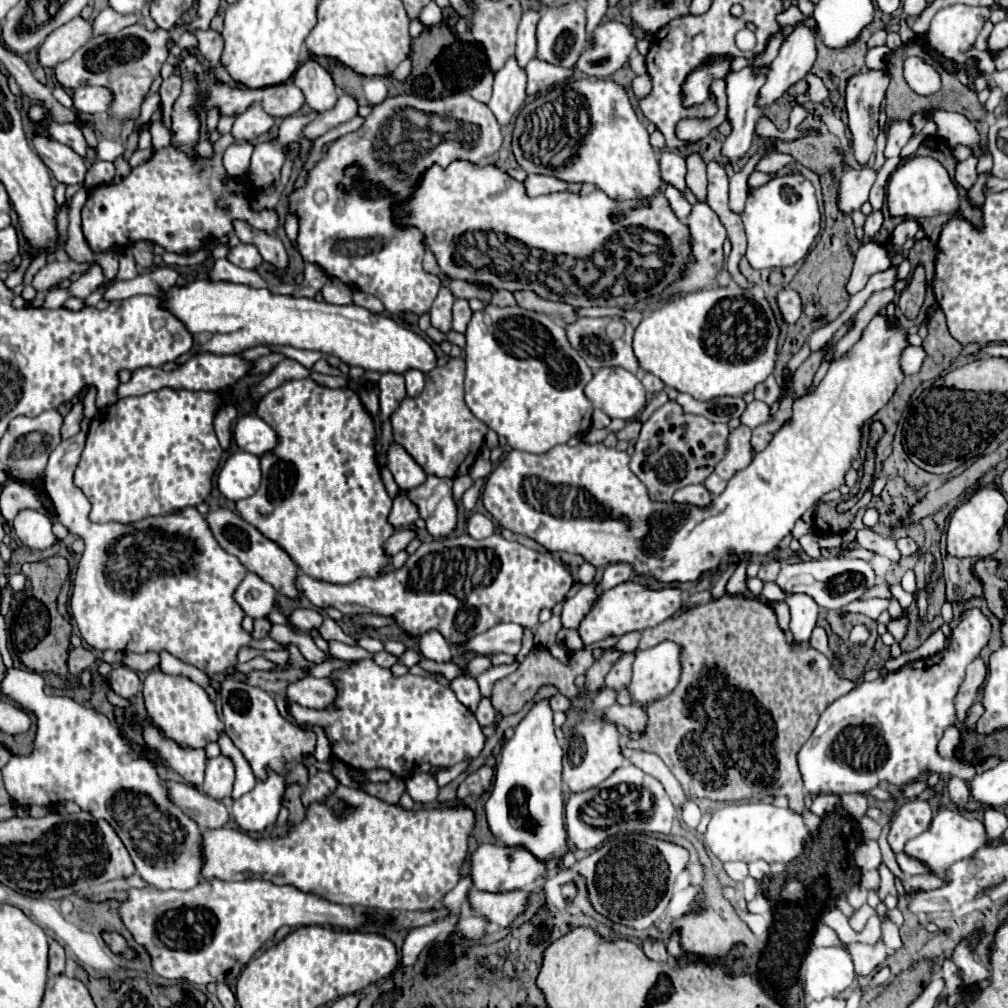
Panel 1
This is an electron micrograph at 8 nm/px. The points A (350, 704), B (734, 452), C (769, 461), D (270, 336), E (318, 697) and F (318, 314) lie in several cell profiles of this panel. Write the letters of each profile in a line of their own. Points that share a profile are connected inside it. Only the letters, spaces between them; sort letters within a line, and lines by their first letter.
A
B
C
D F
E

